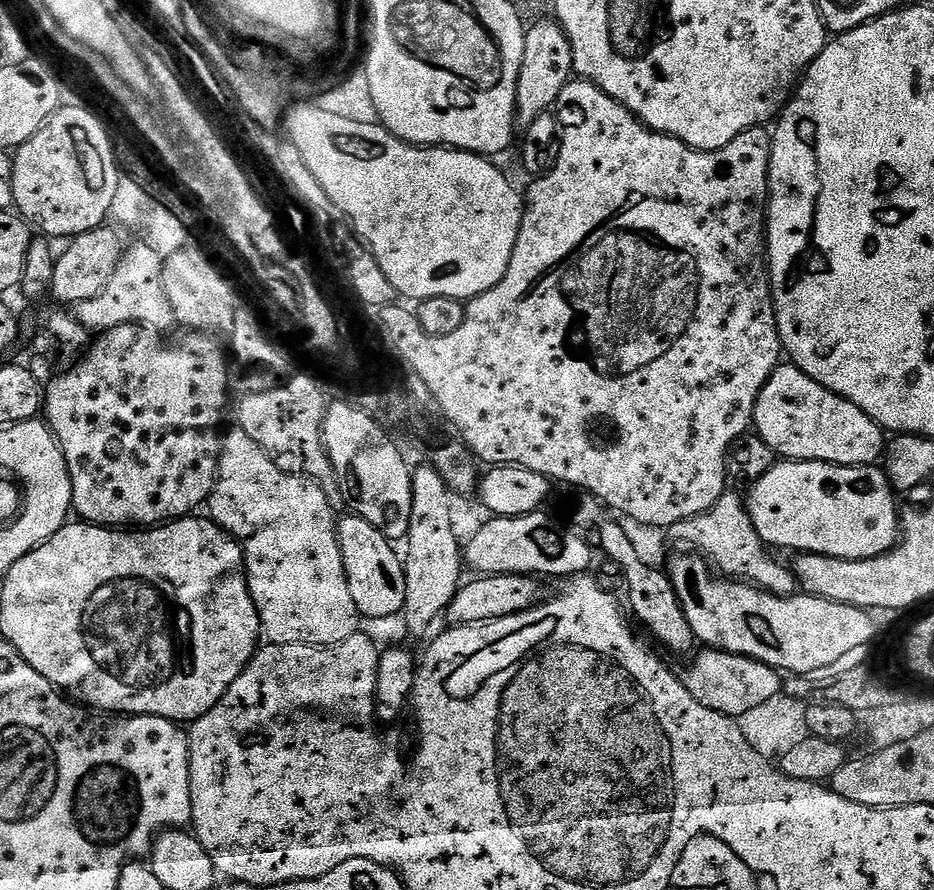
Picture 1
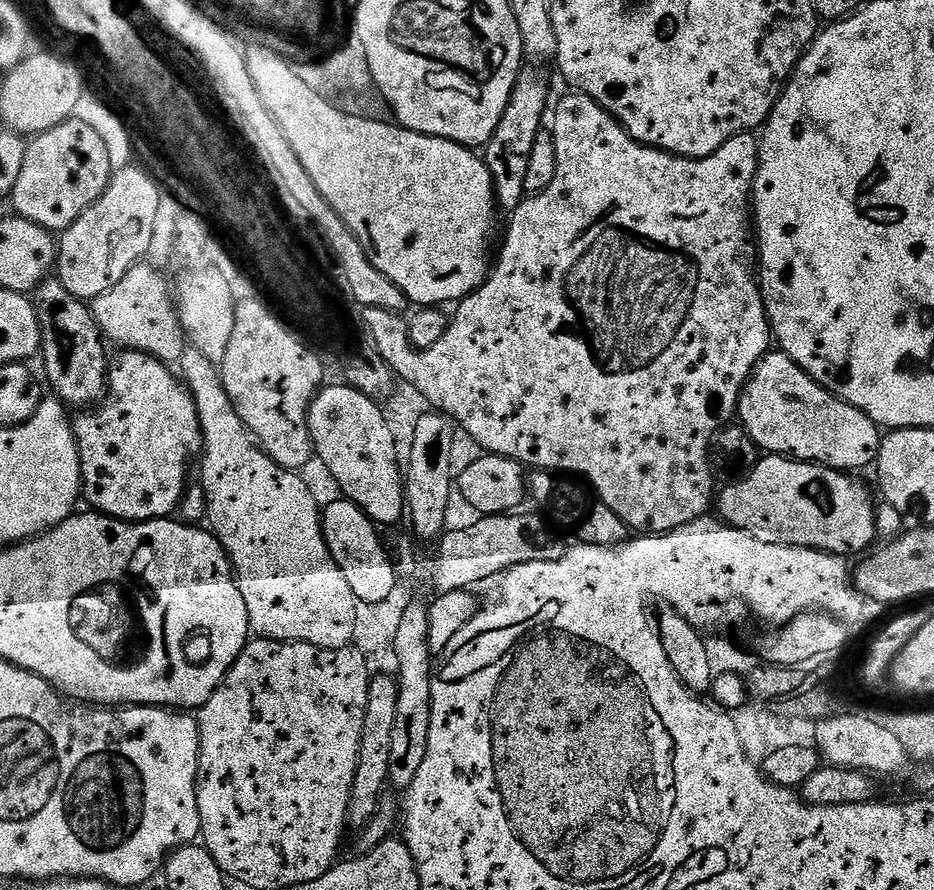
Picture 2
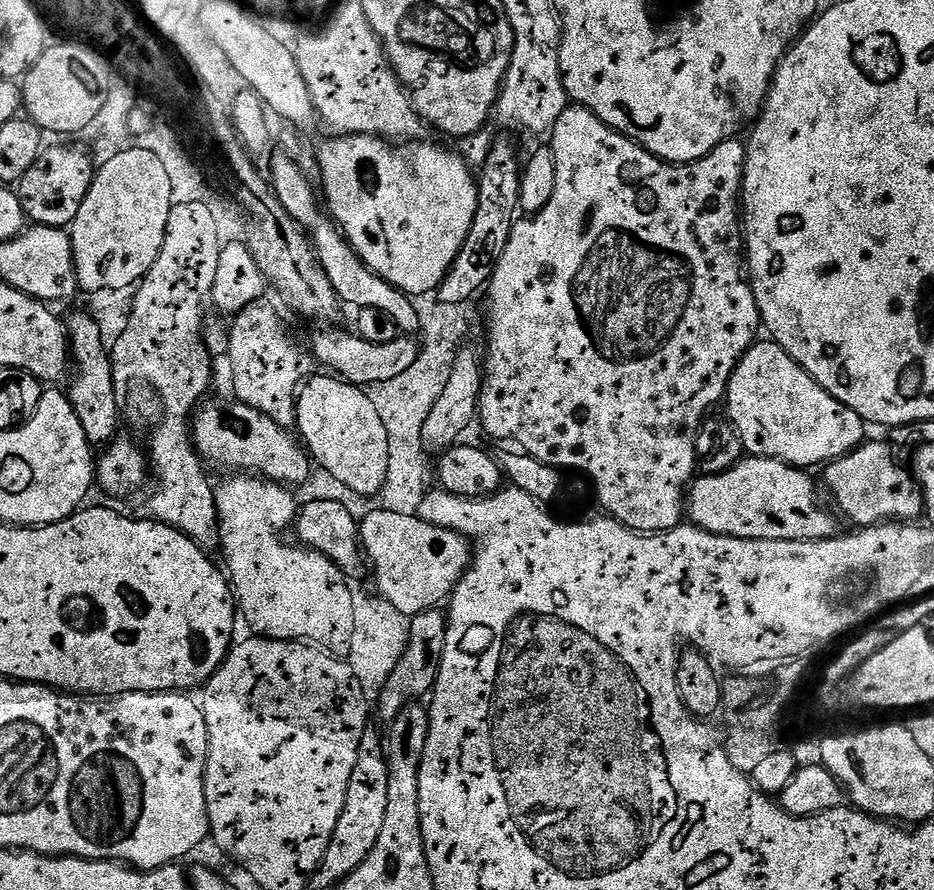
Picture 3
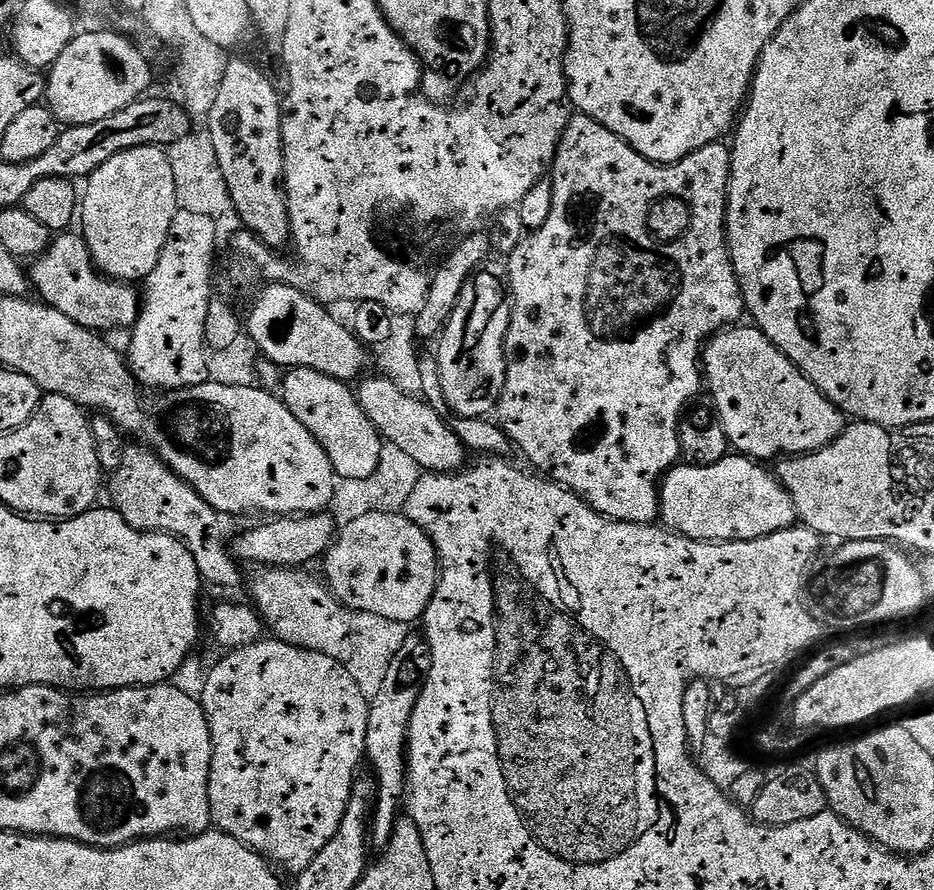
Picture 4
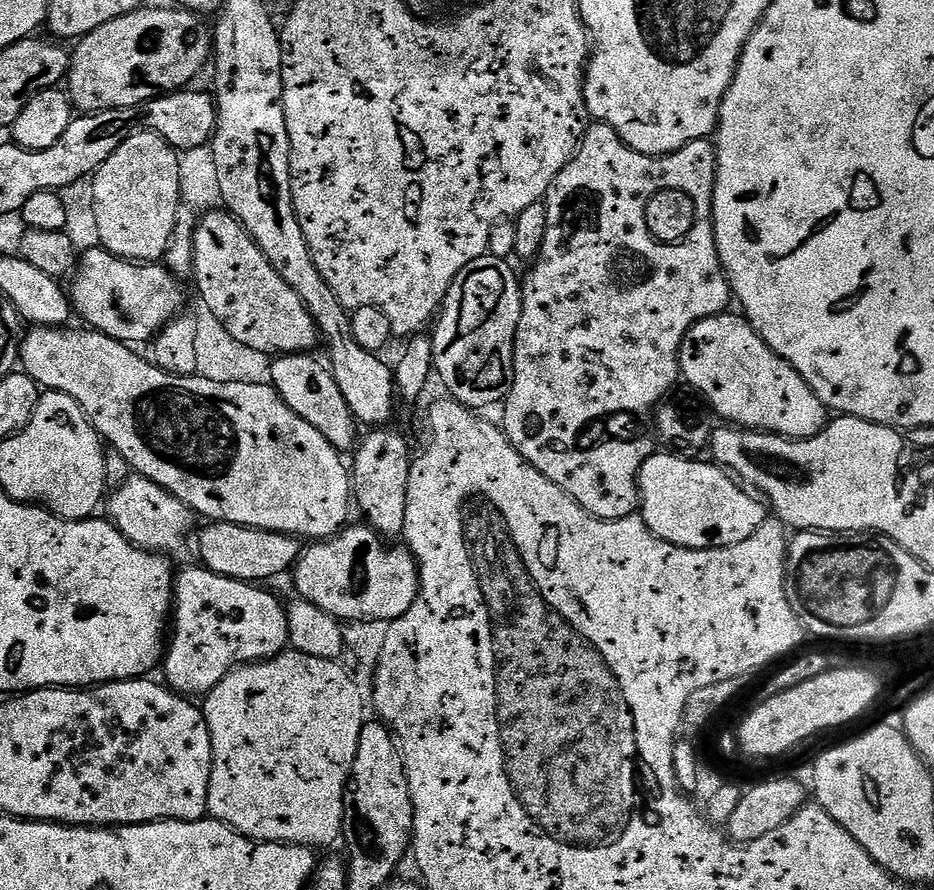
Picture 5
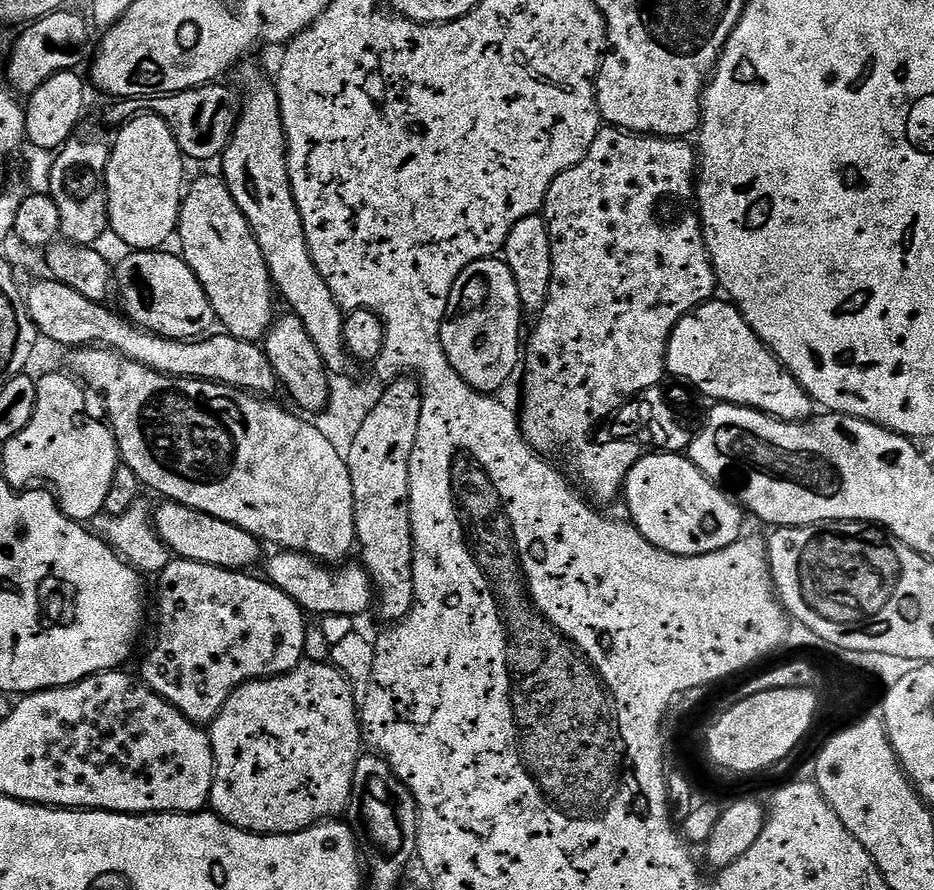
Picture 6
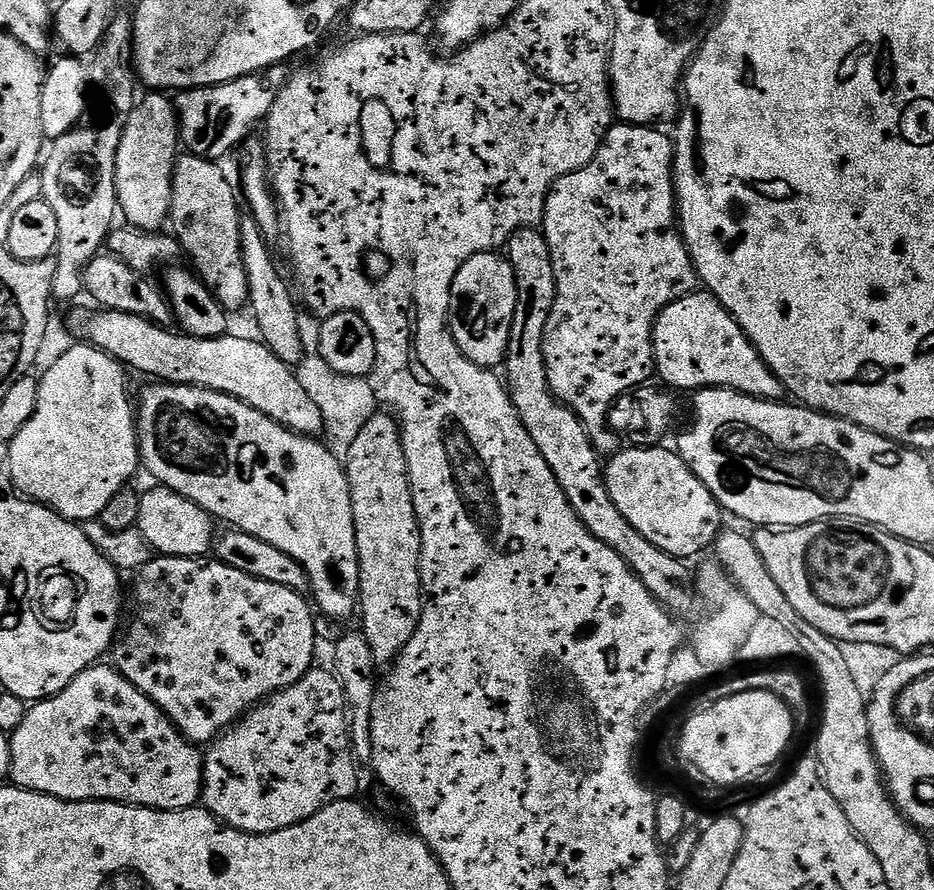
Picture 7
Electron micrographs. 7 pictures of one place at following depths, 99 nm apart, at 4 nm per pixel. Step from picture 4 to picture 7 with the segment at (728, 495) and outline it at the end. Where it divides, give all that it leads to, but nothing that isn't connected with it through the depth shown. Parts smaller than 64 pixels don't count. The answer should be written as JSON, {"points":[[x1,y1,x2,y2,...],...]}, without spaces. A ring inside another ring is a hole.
{"points":[[628,446,615,453,607,461,604,473,604,484,610,490,610,498,614,498,614,506,658,550,671,556,689,558,713,547,717,536,725,527,725,513,720,503,706,490,706,486,688,468,688,464,680,457,679,451,667,452,664,446]]}

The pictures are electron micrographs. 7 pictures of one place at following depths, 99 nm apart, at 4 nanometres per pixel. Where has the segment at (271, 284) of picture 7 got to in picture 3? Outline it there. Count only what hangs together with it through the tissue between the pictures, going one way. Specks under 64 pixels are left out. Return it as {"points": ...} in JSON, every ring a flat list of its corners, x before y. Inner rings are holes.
{"points":[[335,374,320,375,313,375,296,397,295,427,300,428,299,439,321,469,334,474,354,493,375,497,383,490,390,466,386,425,361,385,350,384]]}

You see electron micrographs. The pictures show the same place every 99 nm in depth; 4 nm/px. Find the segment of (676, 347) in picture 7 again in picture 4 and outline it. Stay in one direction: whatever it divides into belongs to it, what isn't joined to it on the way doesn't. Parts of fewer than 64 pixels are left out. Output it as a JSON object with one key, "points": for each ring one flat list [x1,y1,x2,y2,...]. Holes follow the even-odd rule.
{"points":[[733,326,722,332,717,332,707,341,702,353,702,376,706,388,712,391,711,403,714,411,720,417,722,430,726,430,729,445,739,455,749,457,757,462,775,461,777,458,790,456,805,456,808,452,817,452,830,442,834,442,844,433,846,417,839,408,828,401,811,384,782,350,766,334,762,334,755,326]]}

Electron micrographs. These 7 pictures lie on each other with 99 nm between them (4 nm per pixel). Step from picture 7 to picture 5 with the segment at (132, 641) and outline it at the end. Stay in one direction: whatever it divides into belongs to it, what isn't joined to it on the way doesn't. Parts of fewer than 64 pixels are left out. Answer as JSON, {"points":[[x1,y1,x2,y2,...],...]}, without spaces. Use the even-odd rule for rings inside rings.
{"points":[[184,566,179,569,178,575,174,580,174,623,170,628,170,639,166,644,166,655,162,661,162,672,168,675,166,679,167,687,189,697,203,697,210,690,214,690,214,686,218,686,218,682,222,682,222,678,226,678,226,674,230,674,242,664,254,664,258,660,273,660,275,656,279,656,281,652,289,647,288,642,288,608,280,605,280,600,272,592,267,592,267,587,261,586,256,582,247,580,235,580,229,576,223,576,217,572,211,572,209,568,197,566,197,568,188,568,192,566]]}

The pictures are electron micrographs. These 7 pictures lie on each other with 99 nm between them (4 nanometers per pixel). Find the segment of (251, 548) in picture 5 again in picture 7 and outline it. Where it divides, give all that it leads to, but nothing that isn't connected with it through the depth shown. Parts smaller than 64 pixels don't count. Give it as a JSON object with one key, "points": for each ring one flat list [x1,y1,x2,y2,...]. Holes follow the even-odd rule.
{"points":[[152,486,148,493,145,491,140,497,136,528,144,535,153,553,182,558,207,557,214,548,212,527,214,521,209,512,166,487]]}

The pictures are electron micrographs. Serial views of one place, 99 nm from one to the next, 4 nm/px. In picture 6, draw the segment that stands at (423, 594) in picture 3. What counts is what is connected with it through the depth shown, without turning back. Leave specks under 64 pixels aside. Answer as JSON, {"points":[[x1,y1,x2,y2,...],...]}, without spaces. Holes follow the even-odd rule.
{"points":[[280,550,268,560,268,573,266,579,278,590,282,590,298,607,304,609,305,613,312,614,317,612,320,616,360,616,369,607,374,604,374,589,372,586,372,577,364,569,363,563,344,562,339,566,329,566,304,552,289,552]]}

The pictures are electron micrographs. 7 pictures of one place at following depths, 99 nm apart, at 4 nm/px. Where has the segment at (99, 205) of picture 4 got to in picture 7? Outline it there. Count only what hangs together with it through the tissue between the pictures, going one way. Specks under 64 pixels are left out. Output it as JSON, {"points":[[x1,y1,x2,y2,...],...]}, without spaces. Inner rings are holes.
{"points":[[150,92,145,99,144,97,137,103,135,110,130,114,130,118,127,119,126,130,123,131,122,142,119,143,118,148,118,158,115,160,115,190,117,205,119,206,121,215,126,216,125,220,131,227,140,228,146,232,159,231,165,222,169,219,171,215,172,207,172,186,173,186,173,176,175,173,176,164,180,154,180,139,179,139,179,116,176,113,175,103,169,98,169,100,164,97,160,92]]}

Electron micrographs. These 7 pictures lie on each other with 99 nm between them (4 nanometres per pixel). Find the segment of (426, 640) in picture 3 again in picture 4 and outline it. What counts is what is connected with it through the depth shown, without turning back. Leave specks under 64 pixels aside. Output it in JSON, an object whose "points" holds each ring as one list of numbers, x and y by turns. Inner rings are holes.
{"points":[[409,634,402,643,402,648,394,657,394,662,368,706,366,718,366,746,364,755,369,764,371,775,376,782,376,798,370,821,370,844,373,849,382,850,390,842,392,831,402,815,400,803,405,803,408,783,408,723,424,687,426,669,430,663,430,653,425,641]]}

